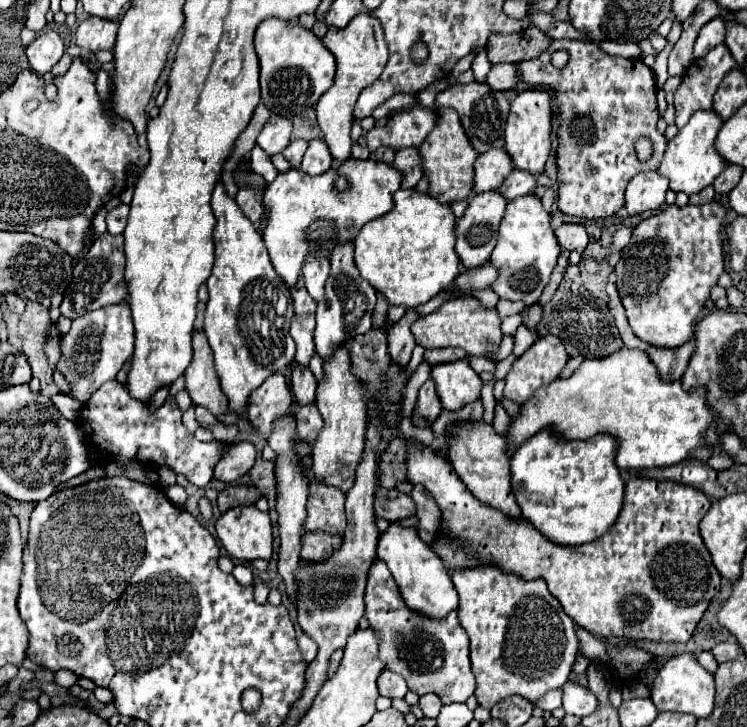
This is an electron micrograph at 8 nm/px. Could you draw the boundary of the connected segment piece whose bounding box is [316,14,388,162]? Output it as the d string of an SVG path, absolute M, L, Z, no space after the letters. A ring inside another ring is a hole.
M370 14L354 16L354 20L346 28L328 26L322 42L336 58L336 78L332 88L316 104L316 118L332 158L344 162L352 156L352 146L354 146L354 140L350 136L354 122L354 104L360 92L380 78L388 60L388 48L384 42L382 24Z

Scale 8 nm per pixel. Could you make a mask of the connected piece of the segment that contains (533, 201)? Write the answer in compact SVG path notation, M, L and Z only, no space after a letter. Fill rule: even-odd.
M528 194L508 202L506 216L502 220L498 232L498 244L490 256L492 264L500 268L500 280L492 286L492 290L506 300L522 300L528 306L538 302L544 286L550 280L550 274L556 266L556 258L560 254L560 244L550 226L550 214L542 208L538 196Z

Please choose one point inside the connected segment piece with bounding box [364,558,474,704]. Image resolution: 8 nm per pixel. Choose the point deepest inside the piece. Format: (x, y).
(432, 655)

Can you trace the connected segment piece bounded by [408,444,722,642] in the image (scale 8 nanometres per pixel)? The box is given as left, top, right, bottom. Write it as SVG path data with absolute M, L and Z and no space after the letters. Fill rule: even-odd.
M408 444L408 480L422 484L444 510L444 528L440 538L434 540L432 550L444 560L446 568L466 568L494 562L504 572L514 572L522 578L534 580L544 578L550 592L564 606L564 612L588 632L602 638L624 638L624 640L656 640L656 642L688 642L704 616L710 600L718 594L722 576L718 574L712 556L700 536L698 524L710 508L706 494L682 486L676 482L658 482L654 478L632 478L626 482L624 508L606 532L606 536L580 544L562 546L544 538L528 520L512 520L502 512L478 502L472 492L462 484L442 454L434 448Z

